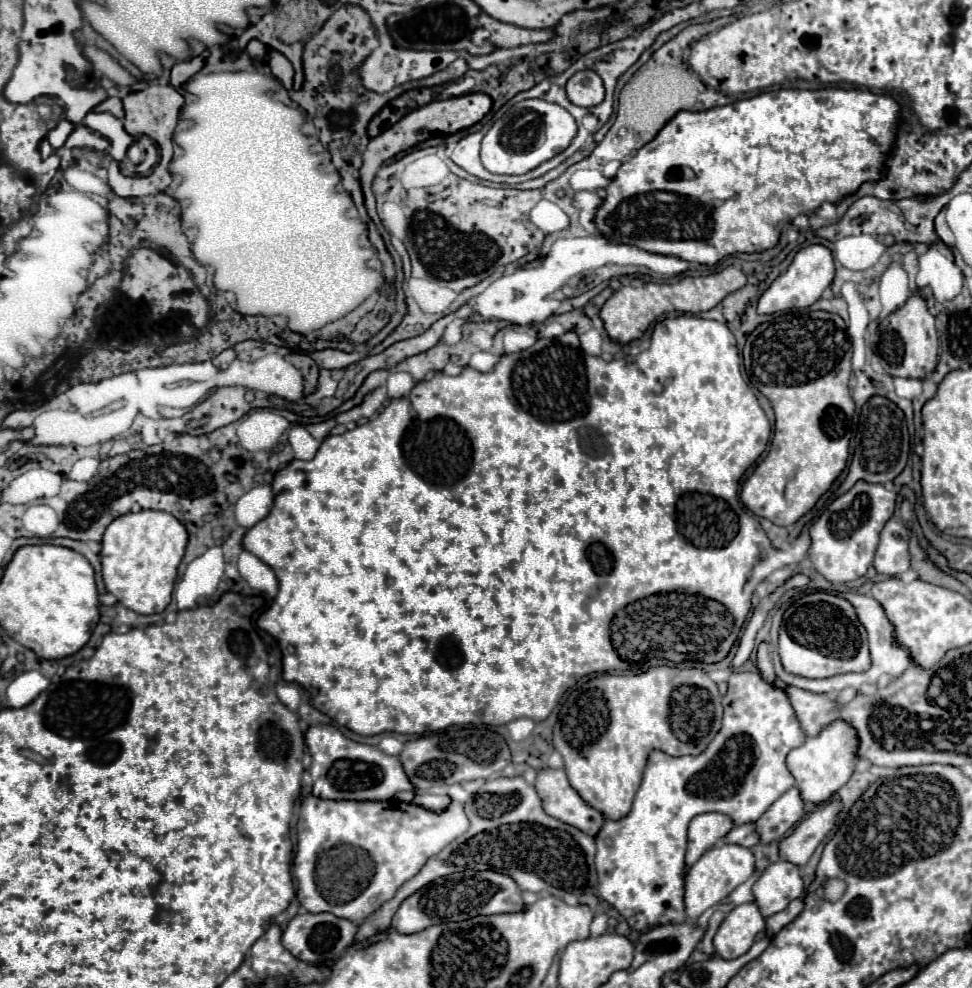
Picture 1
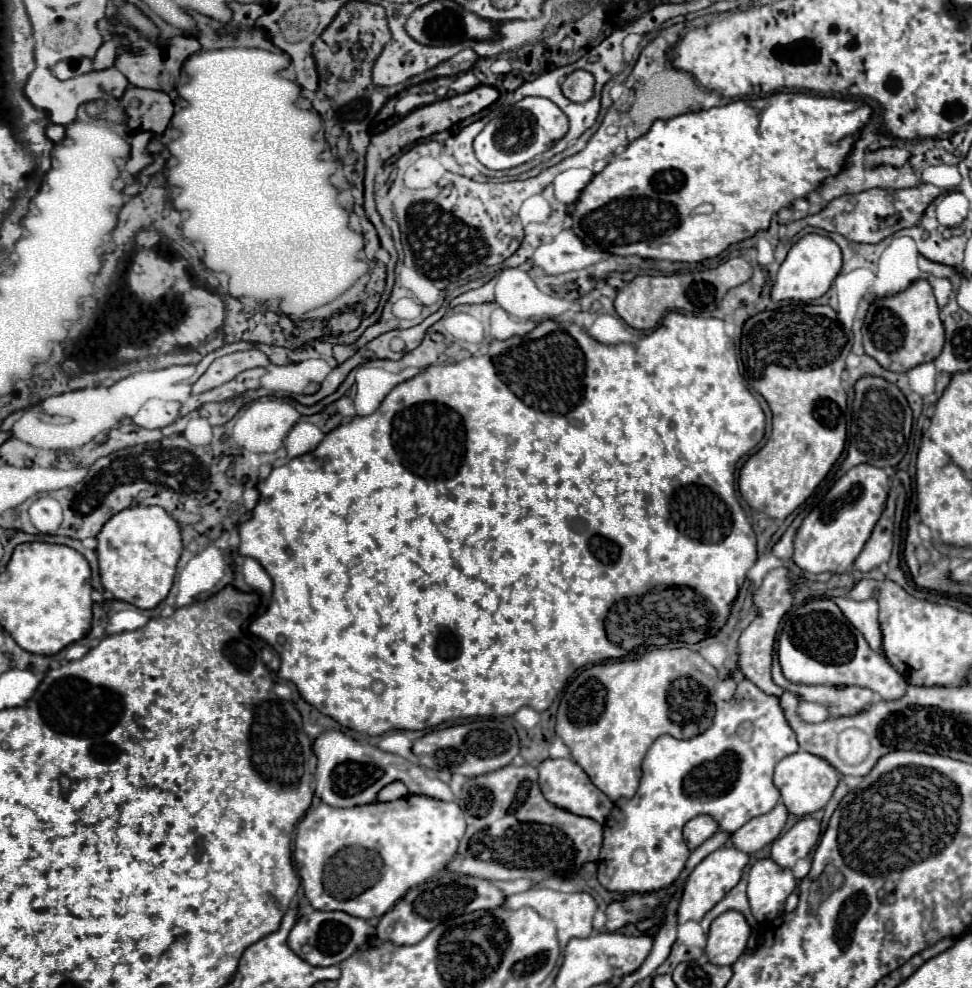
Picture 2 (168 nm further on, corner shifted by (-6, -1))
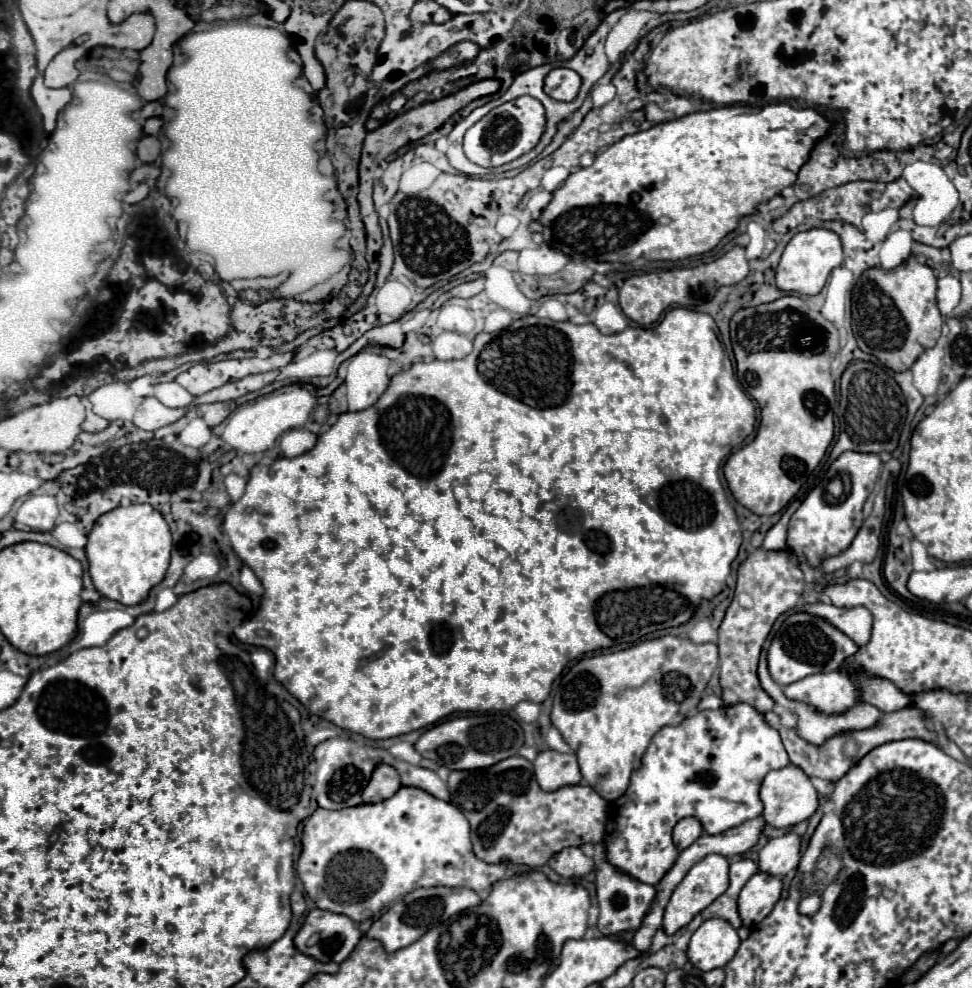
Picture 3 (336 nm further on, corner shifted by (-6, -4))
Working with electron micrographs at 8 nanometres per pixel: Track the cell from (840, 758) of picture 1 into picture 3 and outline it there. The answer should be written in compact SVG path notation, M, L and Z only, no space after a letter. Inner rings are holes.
M789 764L781 770L771 770L761 786L761 802L765 806L763 816L767 820L767 824L775 826L775 828L787 828L787 826L795 826L803 820L809 820L815 810L819 808L819 796L817 796L817 788L813 786L811 778L805 776L805 772L801 772L801 768Z

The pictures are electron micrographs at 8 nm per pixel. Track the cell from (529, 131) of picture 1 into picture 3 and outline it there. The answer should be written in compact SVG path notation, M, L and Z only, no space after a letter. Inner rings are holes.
M519 96L511 102L505 102L497 108L493 108L485 118L481 118L475 126L471 126L465 134L463 140L463 148L465 154L471 162L483 166L483 168L491 168L491 166L501 166L507 164L519 156L523 156L525 152L533 150L543 132L545 132L545 108L539 100L533 100L531 96Z

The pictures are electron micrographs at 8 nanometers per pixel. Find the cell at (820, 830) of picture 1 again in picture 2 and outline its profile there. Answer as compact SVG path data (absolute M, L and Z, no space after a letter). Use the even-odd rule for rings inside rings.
M803 817L789 831L785 831L779 839L771 843L771 859L781 867L791 869L797 859L809 855L813 845L819 841L819 835L819 821L813 817Z

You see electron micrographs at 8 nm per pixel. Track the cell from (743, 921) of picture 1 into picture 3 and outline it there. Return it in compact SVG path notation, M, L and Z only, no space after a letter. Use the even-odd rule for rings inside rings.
M711 918L693 932L687 956L699 970L723 968L737 954L741 940L737 930L731 924L725 924L721 918Z

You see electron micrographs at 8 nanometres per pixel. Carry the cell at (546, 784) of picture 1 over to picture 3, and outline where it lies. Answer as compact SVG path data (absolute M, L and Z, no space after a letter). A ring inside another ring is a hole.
M545 750L537 754L533 766L535 766L537 782L545 792L553 792L557 788L583 782L575 754Z

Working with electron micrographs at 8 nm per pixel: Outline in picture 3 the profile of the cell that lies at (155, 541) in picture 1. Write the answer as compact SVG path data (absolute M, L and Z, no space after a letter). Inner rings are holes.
M151 504L119 506L97 518L85 546L89 574L97 592L125 606L137 606L149 598L149 592L163 582L171 560L173 538L169 524Z

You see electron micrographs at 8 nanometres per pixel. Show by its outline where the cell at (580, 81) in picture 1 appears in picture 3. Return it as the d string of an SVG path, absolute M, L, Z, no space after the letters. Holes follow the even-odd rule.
M555 68L545 78L545 92L555 100L571 102L577 98L579 88L581 88L581 76L577 76L577 72L569 68Z

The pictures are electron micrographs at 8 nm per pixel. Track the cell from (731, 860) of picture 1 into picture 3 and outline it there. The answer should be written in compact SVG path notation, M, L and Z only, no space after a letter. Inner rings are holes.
M709 854L687 872L681 884L673 890L669 904L665 906L663 930L667 934L675 934L677 930L685 928L697 916L697 912L705 910L709 904L713 904L713 900L717 900L717 896L721 896L721 892L725 892L725 888L729 888L729 864L729 858L721 854Z

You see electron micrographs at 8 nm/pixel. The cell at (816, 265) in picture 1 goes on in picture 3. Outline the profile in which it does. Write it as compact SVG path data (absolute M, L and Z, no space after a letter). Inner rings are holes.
M823 228L799 232L791 238L791 242L785 246L785 252L781 256L781 262L777 268L777 288L781 292L815 296L825 286L831 270L841 264L843 264L843 250L841 250L841 240L835 232L829 232Z

